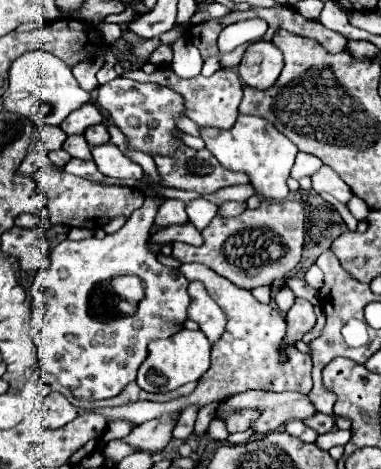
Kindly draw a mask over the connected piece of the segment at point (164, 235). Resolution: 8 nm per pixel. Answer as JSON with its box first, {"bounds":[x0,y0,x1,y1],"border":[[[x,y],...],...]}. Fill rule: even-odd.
{"bounds":[152,222,204,246],"border":[[[186,222],[186,224],[182,224],[182,226],[162,228],[160,232],[156,232],[156,234],[152,236],[152,242],[154,242],[154,244],[186,242],[186,244],[192,244],[192,246],[202,246],[202,244],[204,244],[200,230],[198,230],[192,222]]]}

